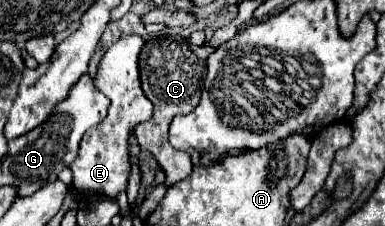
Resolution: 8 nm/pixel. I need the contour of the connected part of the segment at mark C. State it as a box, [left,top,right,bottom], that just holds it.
[134,35,214,185]

